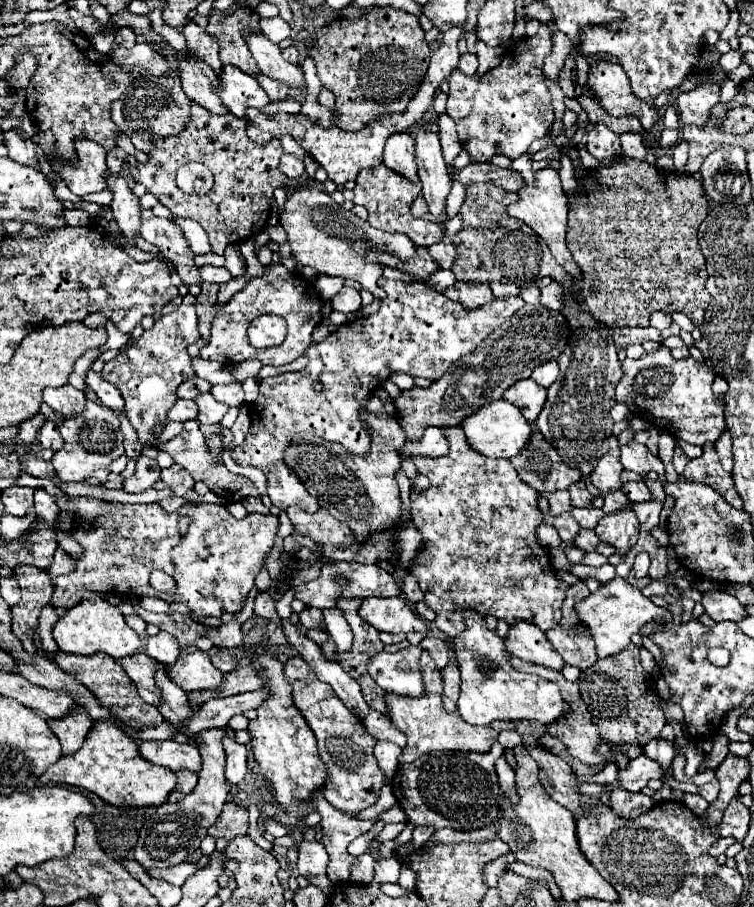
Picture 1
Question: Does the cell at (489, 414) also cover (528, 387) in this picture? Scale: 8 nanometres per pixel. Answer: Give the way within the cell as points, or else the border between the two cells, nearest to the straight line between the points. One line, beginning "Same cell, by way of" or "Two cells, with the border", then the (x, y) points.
Two cells, with the border (503, 398), (506, 401), (512, 403), (512, 405), (515, 405), (522, 412), (522, 415), (524, 415), (524, 417), (531, 424), (534, 425)

